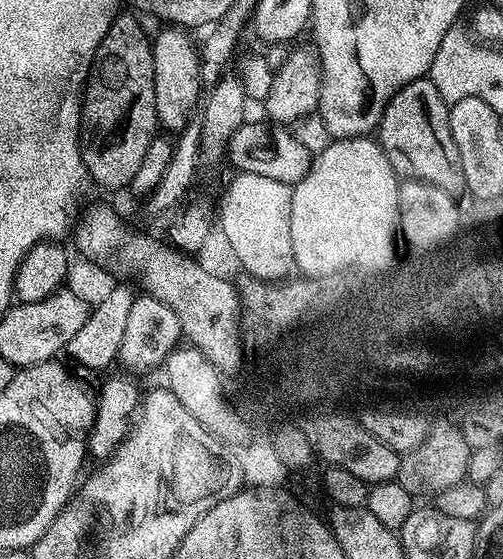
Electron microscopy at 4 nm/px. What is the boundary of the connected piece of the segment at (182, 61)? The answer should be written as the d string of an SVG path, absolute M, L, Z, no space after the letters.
M164 27L157 37L151 38L152 62L154 63L154 103L156 104L156 120L168 129L183 130L189 124L192 108L197 108L202 97L200 84L200 51L193 34L184 27Z

